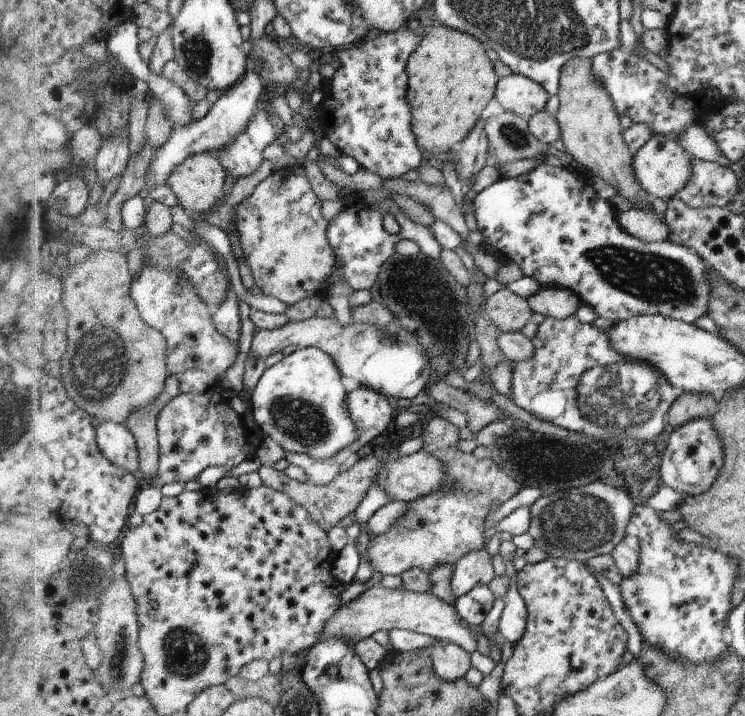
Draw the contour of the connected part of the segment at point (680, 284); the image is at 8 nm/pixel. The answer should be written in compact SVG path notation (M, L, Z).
M545 163L538 165L527 174L518 176L518 178L500 177L492 186L484 188L473 200L474 208L476 209L474 210L476 226L479 228L482 236L484 236L482 247L488 252L493 253L500 260L512 260L522 269L524 276L534 278L541 286L560 286L574 291L581 299L581 303L584 305L588 304L588 306L592 307L598 317L615 320L616 323L624 322L641 315L660 315L673 320L695 324L696 320L699 320L702 316L707 316L710 308L711 284L709 283L709 274L707 273L708 265L704 262L704 258L696 250L692 250L686 245L678 245L671 240L646 243L627 234L622 228L618 228L619 223L616 222L616 218L612 218L614 208L606 200L602 200L602 198L596 196L594 188L590 186L591 183L592 180L584 178L584 174L580 176L580 174L574 174L574 172L570 172L570 170L566 170L562 166L548 166Z

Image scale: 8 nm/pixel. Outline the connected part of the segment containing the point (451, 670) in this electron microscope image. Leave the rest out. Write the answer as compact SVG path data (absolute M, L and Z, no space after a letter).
M438 642L429 648L436 676L444 681L454 681L464 677L471 668L470 654L453 643Z

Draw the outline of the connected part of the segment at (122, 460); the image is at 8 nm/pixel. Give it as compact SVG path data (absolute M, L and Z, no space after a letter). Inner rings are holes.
M105 421L97 427L97 442L102 453L113 464L140 475L141 455L137 439L126 424Z

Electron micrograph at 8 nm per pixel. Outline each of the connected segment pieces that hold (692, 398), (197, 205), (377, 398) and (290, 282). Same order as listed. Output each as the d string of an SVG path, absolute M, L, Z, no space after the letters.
M683 393L668 412L668 422L674 430L691 421L713 419L719 410L718 399L711 395Z
M208 152L198 154L188 158L185 164L182 164L170 178L168 186L179 199L188 212L203 213L211 212L217 208L217 205L226 199L228 192L226 192L226 180L228 180L229 173L222 165L221 159L214 154Z
M364 386L350 392L347 403L350 417L358 428L360 444L372 441L373 427L375 437L387 430L397 412L397 405L391 403L390 398Z
M277 169L276 174L272 173L257 186L251 197L238 202L237 230L256 284L262 288L264 294L277 297L287 306L310 297L310 294L316 294L320 286L324 288L328 284L328 276L331 276L335 253L328 240L328 222L320 212L322 205L323 202L312 191L306 176L294 172L284 174Z

